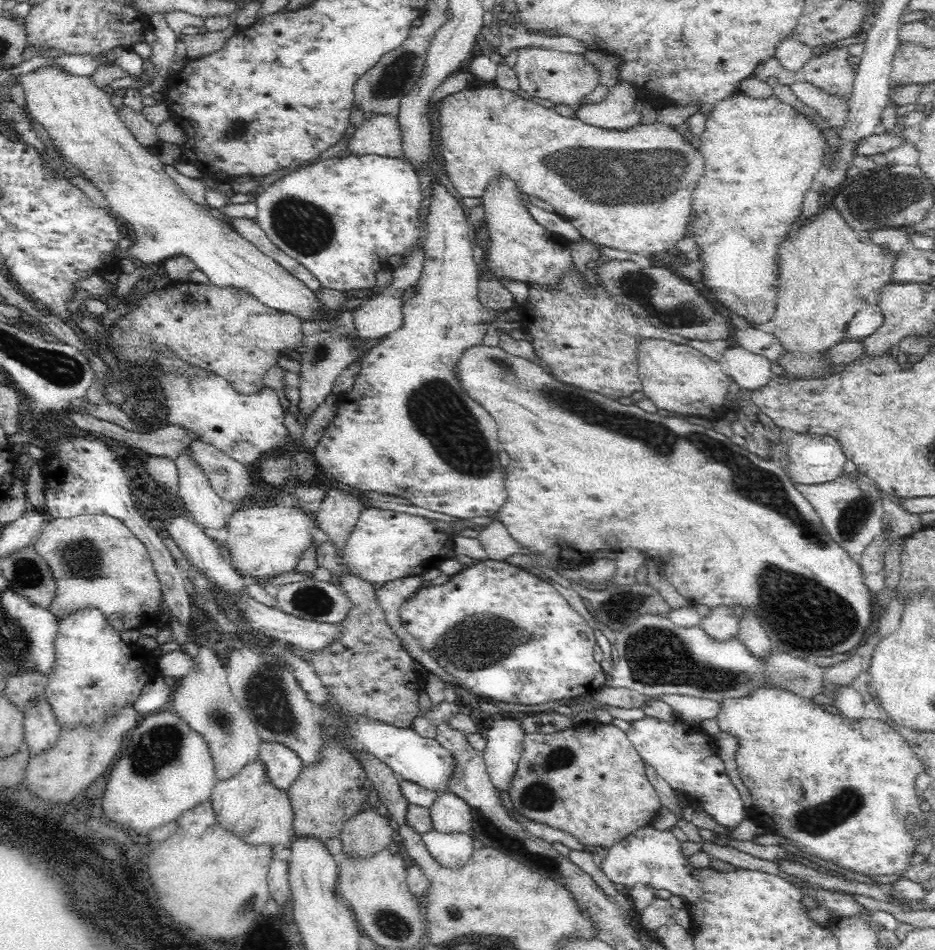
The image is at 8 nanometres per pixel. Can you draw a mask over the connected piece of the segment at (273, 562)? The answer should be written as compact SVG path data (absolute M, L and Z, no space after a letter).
M250 507L246 510L230 510L226 527L229 564L246 584L263 586L283 573L293 572L304 548L312 540L314 522L309 522L303 512L295 508Z

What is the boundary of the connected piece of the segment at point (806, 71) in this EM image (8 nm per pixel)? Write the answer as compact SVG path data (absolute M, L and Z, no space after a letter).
M844 47L824 50L811 54L799 70L807 81L831 92L851 94L855 70L848 57L849 53Z

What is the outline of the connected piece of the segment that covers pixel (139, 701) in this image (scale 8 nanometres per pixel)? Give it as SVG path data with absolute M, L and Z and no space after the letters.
M156 675L144 685L134 704L142 716L156 713L167 707L172 701L174 687L168 686L164 676Z

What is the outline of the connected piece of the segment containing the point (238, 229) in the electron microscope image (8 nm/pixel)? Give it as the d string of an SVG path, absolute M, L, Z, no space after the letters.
M248 218L233 219L232 224L235 233L242 240L250 243L258 252L261 252L264 256L276 262L280 268L290 273L292 278L295 278L298 282L302 282L308 290L315 292L315 290L321 287L316 278L306 268L300 267L300 264L297 264L296 260L286 256L281 250L278 250L276 245L268 240L268 237L258 224Z

